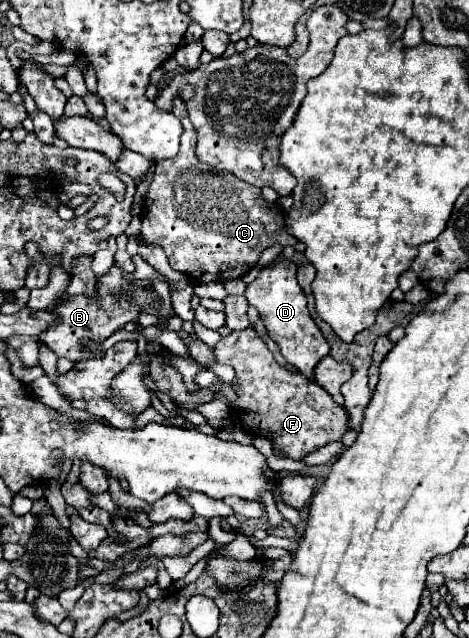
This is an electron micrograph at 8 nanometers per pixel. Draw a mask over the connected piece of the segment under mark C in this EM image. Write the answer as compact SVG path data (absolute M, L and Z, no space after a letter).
M175 100L173 114L183 124L181 148L171 160L155 164L155 178L141 204L141 238L145 246L161 246L169 258L169 266L185 272L199 284L245 276L257 264L261 252L275 242L295 246L297 238L287 232L285 212L279 204L267 202L257 186L235 178L231 172L215 170L197 160L197 132L183 100Z

